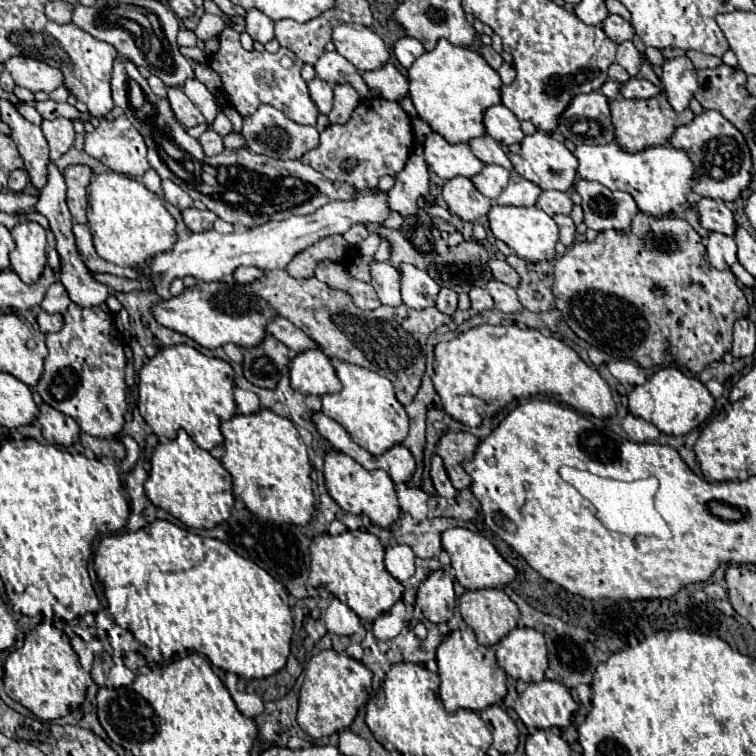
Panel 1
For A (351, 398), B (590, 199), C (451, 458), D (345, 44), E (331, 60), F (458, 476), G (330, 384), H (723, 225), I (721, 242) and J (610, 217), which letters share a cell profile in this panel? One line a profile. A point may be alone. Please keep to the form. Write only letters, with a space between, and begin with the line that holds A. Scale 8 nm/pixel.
A
B J
C F
D
E
G
H
I

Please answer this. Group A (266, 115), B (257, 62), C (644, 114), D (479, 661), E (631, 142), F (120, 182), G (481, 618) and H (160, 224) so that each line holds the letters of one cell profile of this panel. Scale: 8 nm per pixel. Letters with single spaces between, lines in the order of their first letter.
A
B
C E
D
F H
G

